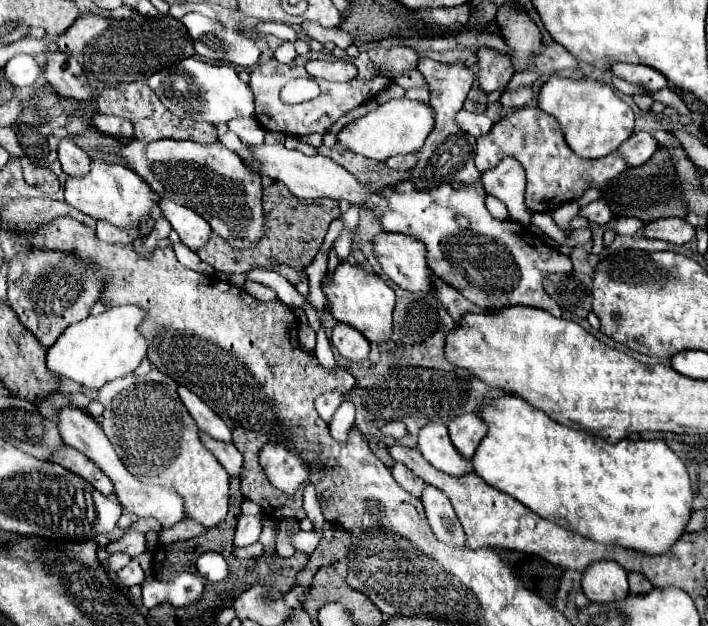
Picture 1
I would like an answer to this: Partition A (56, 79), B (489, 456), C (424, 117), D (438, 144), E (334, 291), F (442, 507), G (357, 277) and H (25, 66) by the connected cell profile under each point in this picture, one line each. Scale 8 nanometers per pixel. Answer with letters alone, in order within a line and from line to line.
A
B
C
D
E G
F
H

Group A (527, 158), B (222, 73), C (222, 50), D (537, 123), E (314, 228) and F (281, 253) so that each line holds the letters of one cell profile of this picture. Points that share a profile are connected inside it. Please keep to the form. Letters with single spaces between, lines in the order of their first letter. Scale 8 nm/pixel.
A D
B
C
E F

